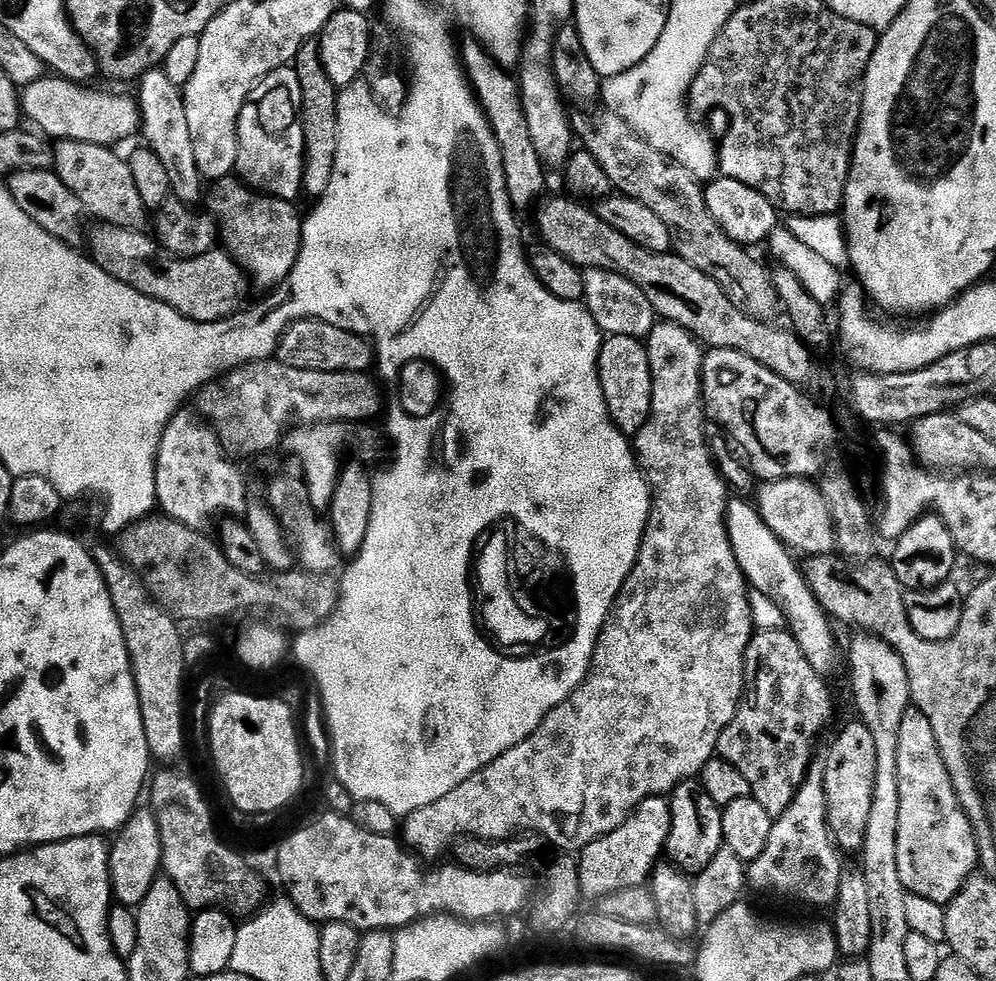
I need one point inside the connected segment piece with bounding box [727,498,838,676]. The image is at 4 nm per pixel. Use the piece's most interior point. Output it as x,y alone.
766,562

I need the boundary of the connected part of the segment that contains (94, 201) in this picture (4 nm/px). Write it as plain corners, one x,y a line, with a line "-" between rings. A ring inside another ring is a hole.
57,140
55,141
54,147
56,149
51,149
50,152
50,164
54,169
55,174
58,178
62,178
62,182
66,182
66,186
70,186
70,190
74,193
74,195
78,198
78,202
83,206
85,213
90,217
95,218
99,223
102,224
113,224
114,226
122,226
123,228
135,228
137,230
143,229
144,224
144,215
146,215
146,209
144,207
144,203
142,202
142,198
138,195
138,190
134,187
134,176
130,174
130,166
128,165
127,159
122,155
119,156
119,151
113,150
111,147
105,146
103,144
91,144
90,142
78,142
77,140

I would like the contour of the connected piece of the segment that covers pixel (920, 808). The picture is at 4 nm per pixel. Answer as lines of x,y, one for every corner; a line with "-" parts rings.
915,710
907,712
902,718
902,726
898,726
898,802
898,878
902,878
904,891
947,906
977,875
980,842
964,807
958,802
934,730
930,722
926,722
926,714

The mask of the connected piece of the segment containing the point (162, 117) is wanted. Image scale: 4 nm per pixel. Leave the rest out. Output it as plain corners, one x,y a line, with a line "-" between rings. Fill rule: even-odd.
153,70
140,77
138,87
143,143
151,152
158,154
166,175
170,177
171,199
180,206
196,204
199,200
201,203
206,184
200,175
198,164
194,162
194,142
190,139
190,126
186,123
182,89
174,86
174,82
170,82
170,78
166,78
162,70

